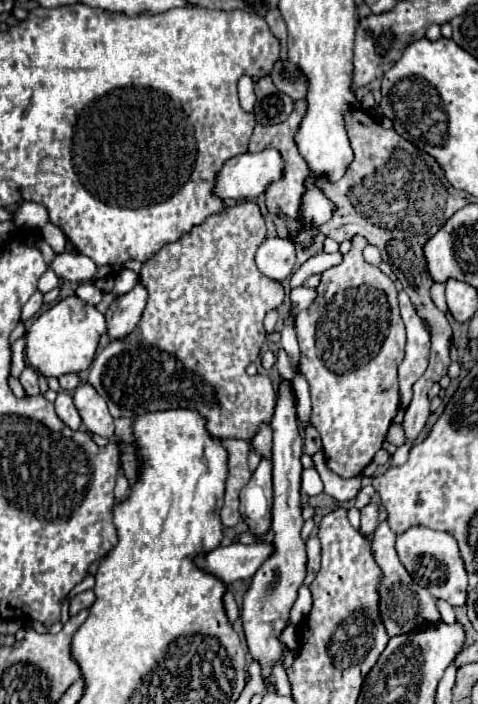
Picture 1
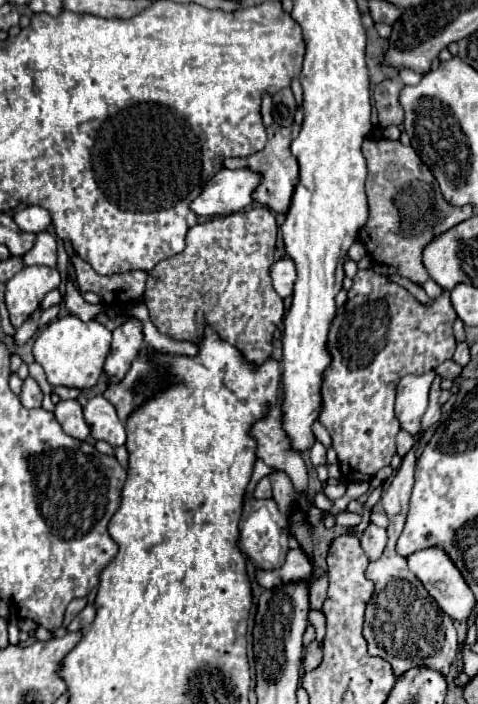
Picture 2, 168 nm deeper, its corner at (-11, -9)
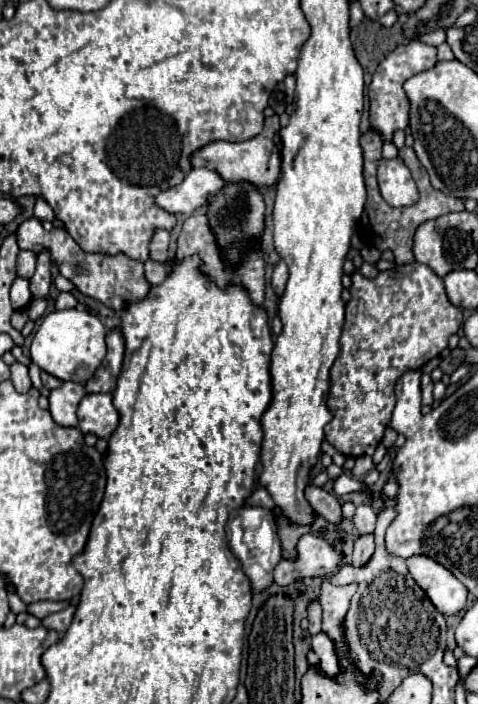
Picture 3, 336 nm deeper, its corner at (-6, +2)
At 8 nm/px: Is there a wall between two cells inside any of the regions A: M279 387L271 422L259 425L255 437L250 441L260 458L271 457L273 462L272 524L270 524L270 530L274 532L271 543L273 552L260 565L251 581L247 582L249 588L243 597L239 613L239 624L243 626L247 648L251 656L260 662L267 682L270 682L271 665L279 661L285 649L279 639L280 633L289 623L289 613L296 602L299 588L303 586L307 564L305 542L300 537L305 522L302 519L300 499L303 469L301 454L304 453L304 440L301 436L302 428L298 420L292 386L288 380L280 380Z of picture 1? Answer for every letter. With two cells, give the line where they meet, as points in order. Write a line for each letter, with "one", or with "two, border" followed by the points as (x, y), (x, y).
A: two, border (269, 424), (272, 431), (271, 456)

